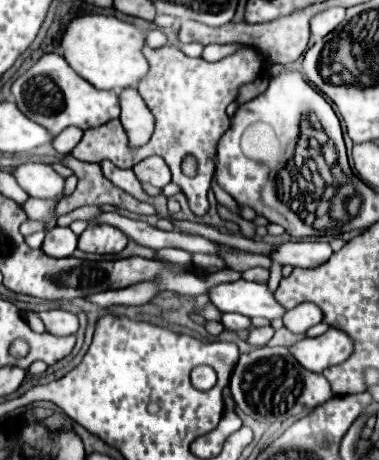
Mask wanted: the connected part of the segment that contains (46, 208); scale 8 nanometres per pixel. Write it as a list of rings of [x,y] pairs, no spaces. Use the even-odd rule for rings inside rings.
[[[28,199],[24,205],[22,205],[22,209],[24,209],[24,213],[30,217],[30,219],[46,219],[48,221],[48,225],[46,225],[46,229],[52,229],[54,225],[56,225],[56,221],[54,221],[54,217],[52,217],[52,209],[54,209],[54,205],[56,205],[58,201],[44,201],[44,199]]]

